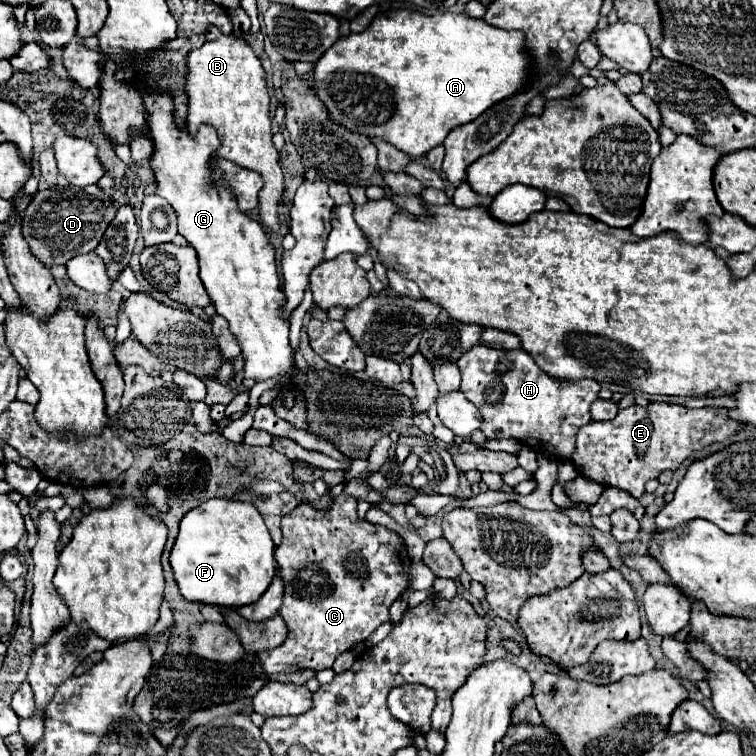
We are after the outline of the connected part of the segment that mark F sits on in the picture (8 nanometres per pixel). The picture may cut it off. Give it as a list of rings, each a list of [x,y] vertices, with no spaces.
[[[208,499],[180,521],[180,533],[170,551],[170,565],[186,599],[220,607],[242,607],[258,601],[274,579],[274,541],[254,505]]]

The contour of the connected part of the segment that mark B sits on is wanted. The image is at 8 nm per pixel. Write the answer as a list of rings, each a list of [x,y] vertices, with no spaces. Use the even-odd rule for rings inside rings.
[[[210,27],[206,31],[206,43],[200,49],[190,51],[188,67],[188,133],[196,135],[200,125],[212,125],[220,139],[220,147],[214,151],[214,157],[228,159],[262,175],[264,187],[260,191],[258,203],[260,219],[268,229],[278,231],[278,209],[282,205],[286,183],[278,165],[278,151],[272,143],[270,97],[266,91],[260,59],[244,39],[236,35],[224,35],[220,29]]]

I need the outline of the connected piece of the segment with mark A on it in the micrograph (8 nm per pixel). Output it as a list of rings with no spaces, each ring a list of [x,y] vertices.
[[[394,9],[376,15],[362,33],[340,37],[314,63],[312,91],[324,103],[334,123],[366,137],[380,137],[416,159],[440,145],[454,127],[470,123],[490,105],[520,91],[528,75],[530,59],[524,51],[524,35],[518,31],[496,29],[484,19],[450,11],[428,16]]]

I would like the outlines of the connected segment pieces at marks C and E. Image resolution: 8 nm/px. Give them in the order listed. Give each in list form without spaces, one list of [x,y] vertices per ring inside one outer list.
[[[338,495],[328,513],[316,511],[310,503],[300,503],[282,517],[282,543],[276,549],[276,561],[284,575],[284,601],[280,615],[288,625],[288,639],[270,651],[260,651],[262,667],[272,673],[296,673],[300,669],[328,669],[334,659],[350,651],[358,641],[368,639],[378,625],[390,619],[390,605],[410,585],[410,555],[402,537],[386,527],[372,525],[356,515],[356,499]]]
[[[650,403],[648,407],[632,405],[618,411],[612,421],[592,421],[582,427],[576,435],[574,463],[578,471],[600,483],[628,491],[632,497],[640,499],[644,495],[644,485],[666,469],[676,471],[690,455],[702,451],[712,443],[722,443],[736,435],[744,425],[730,419],[728,409],[700,407],[688,409],[684,405],[672,403]]]

